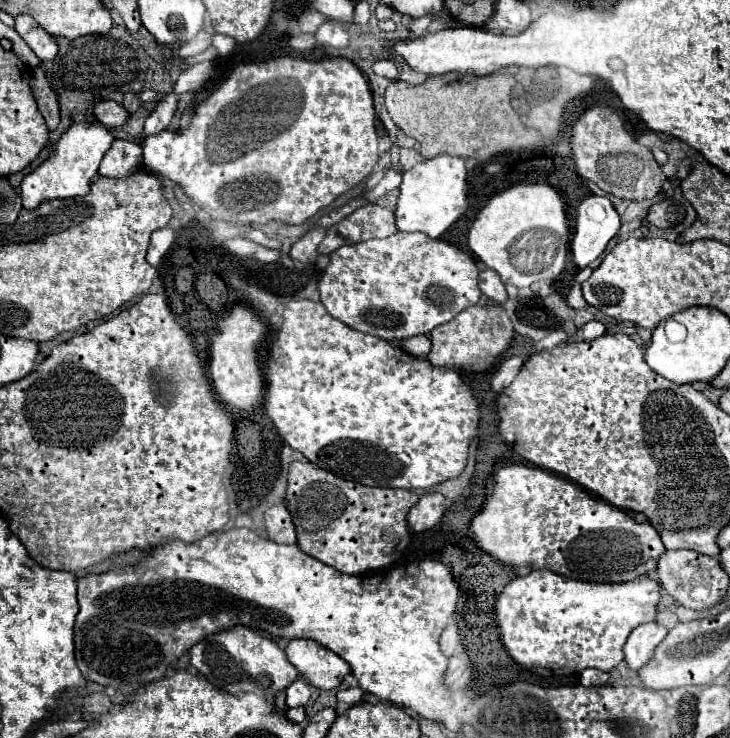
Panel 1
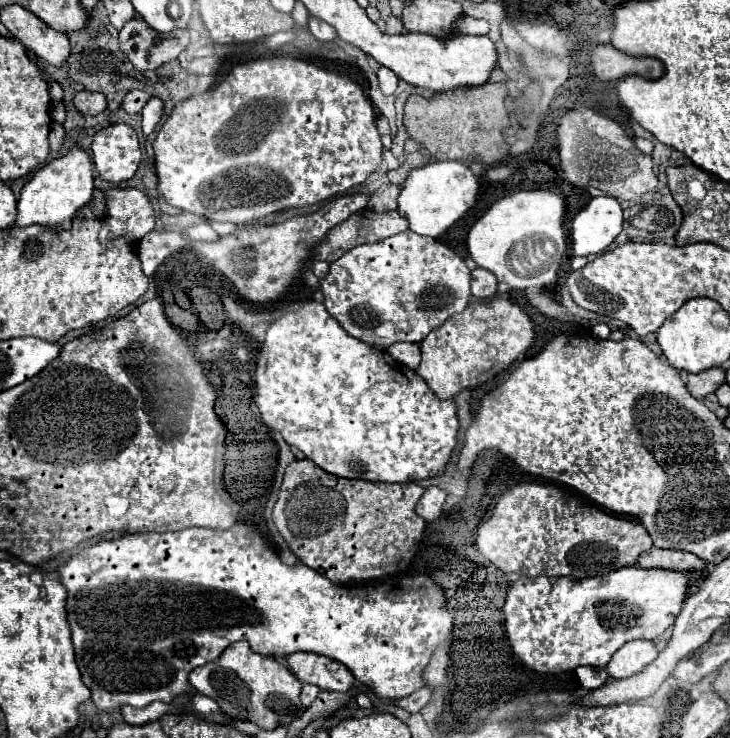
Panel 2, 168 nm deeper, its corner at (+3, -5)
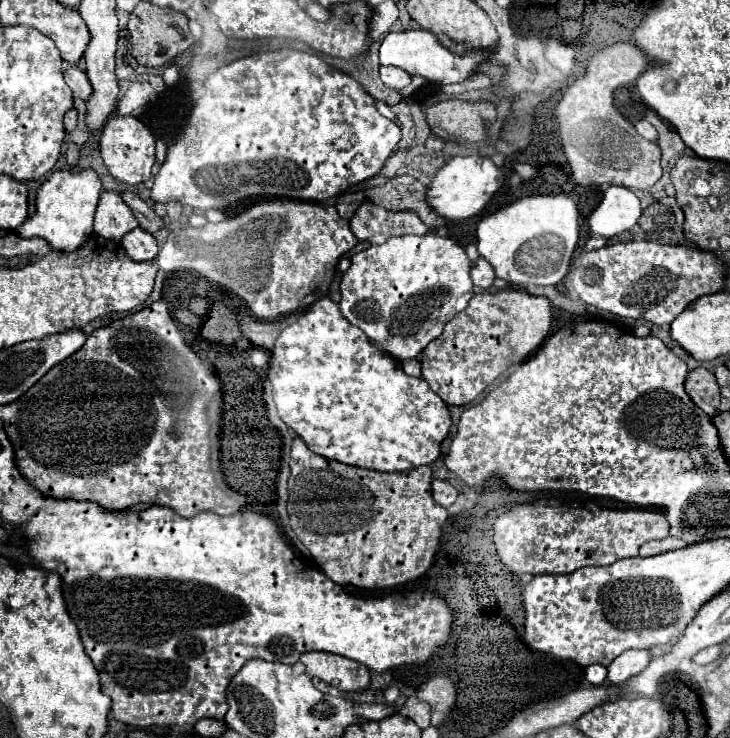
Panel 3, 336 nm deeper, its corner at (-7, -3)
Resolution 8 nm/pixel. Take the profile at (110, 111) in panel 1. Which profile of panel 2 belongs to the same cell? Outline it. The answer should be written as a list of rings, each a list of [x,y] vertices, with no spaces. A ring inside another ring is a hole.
[[[80,90],[80,92],[74,94],[72,102],[82,114],[90,114],[90,116],[96,116],[102,110],[106,110],[106,96],[100,94],[100,92],[84,92],[84,90]]]

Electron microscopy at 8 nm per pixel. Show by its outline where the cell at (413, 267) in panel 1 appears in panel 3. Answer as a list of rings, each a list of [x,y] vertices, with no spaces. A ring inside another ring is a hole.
[[[432,230],[422,236],[392,236],[392,240],[386,240],[380,246],[370,246],[350,258],[350,268],[340,282],[340,294],[340,310],[346,320],[360,328],[372,342],[380,344],[384,352],[398,360],[418,358],[428,342],[442,334],[446,322],[462,312],[474,296],[470,258],[452,238],[444,238]]]

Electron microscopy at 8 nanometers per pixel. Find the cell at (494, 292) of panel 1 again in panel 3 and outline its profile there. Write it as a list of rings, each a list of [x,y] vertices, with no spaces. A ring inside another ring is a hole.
[[[478,258],[474,264],[472,264],[472,270],[470,270],[470,276],[472,276],[472,282],[474,282],[474,286],[478,286],[478,288],[482,288],[482,290],[488,290],[488,288],[492,288],[492,284],[494,284],[494,278],[496,278],[496,274],[494,274],[494,268],[484,260],[484,258]]]

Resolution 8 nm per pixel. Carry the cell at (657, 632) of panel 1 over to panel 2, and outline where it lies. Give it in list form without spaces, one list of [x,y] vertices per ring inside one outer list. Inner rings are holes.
[[[632,640],[624,644],[608,662],[606,672],[610,678],[628,678],[636,672],[640,672],[644,666],[648,666],[658,656],[658,650],[654,642],[646,640]]]

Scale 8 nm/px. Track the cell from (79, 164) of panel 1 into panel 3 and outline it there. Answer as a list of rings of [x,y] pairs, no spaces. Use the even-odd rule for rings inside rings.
[[[56,170],[36,192],[36,212],[24,220],[16,230],[22,238],[44,238],[52,248],[62,252],[72,252],[92,234],[94,212],[98,206],[102,184],[98,174],[88,170]]]

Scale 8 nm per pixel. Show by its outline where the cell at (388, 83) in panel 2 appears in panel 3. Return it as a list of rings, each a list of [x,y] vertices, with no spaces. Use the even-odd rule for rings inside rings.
[[[380,66],[380,78],[388,88],[394,90],[402,90],[404,86],[410,84],[410,74],[392,66]]]

